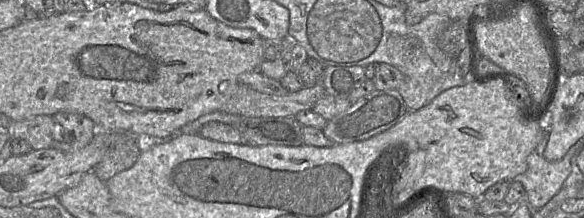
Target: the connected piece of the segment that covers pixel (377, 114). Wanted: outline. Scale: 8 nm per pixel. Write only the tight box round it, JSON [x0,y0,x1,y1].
[322,89,407,144]

